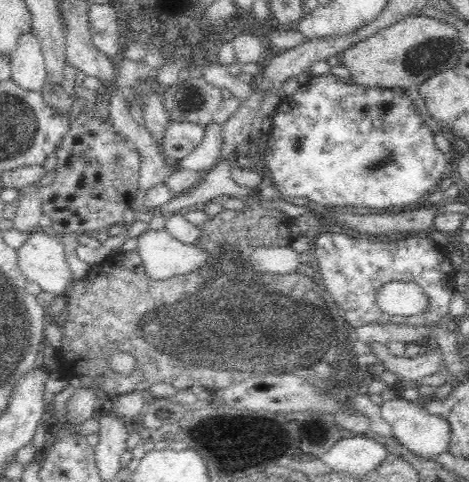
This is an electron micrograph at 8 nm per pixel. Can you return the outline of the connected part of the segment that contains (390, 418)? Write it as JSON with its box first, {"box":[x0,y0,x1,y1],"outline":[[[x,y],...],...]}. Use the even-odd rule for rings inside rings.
{"box":[380,394,448,460],"outline":[[[398,394],[392,400],[384,400],[380,404],[380,414],[386,420],[386,424],[392,426],[396,440],[402,442],[410,450],[412,456],[422,456],[426,460],[436,460],[438,454],[448,452],[446,450],[446,444],[448,444],[448,424],[446,424],[446,420],[430,416],[426,412],[426,408],[408,402],[402,394]]]}

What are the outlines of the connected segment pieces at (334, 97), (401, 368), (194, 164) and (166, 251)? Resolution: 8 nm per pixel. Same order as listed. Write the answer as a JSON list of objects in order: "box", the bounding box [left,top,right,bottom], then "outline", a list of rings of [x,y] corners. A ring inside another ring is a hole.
[{"box":[262,72,452,210],"outline":[[[330,72],[330,74],[320,74],[320,76],[310,76],[306,84],[302,84],[296,92],[292,92],[288,98],[284,98],[276,106],[276,114],[272,116],[272,130],[270,134],[270,144],[264,152],[262,166],[270,172],[270,178],[276,186],[276,190],[282,196],[288,196],[292,202],[300,204],[318,204],[318,206],[356,206],[356,208],[372,208],[372,210],[390,210],[390,208],[406,208],[406,206],[416,206],[418,200],[424,196],[430,196],[434,190],[438,190],[442,182],[442,174],[446,172],[446,166],[452,162],[448,160],[434,144],[434,134],[428,128],[426,120],[418,112],[416,104],[412,98],[406,94],[406,88],[366,88],[366,86],[352,86],[340,72]]]},{"box":[370,342,442,382],"outline":[[[370,342],[372,354],[378,358],[378,362],[396,378],[396,380],[408,380],[418,382],[424,376],[436,374],[442,366],[442,352],[428,352],[416,358],[398,358],[388,352],[388,348],[380,342]]]},{"box":[176,120,224,176],"outline":[[[210,120],[202,128],[204,128],[204,136],[200,144],[194,146],[194,150],[188,154],[186,160],[180,160],[180,164],[176,164],[176,168],[194,170],[200,176],[210,172],[220,162],[224,148],[224,124]]]},{"box":[136,228,208,282],"outline":[[[168,228],[148,230],[136,236],[136,250],[142,258],[148,282],[186,276],[206,266],[208,256],[172,236]]]}]

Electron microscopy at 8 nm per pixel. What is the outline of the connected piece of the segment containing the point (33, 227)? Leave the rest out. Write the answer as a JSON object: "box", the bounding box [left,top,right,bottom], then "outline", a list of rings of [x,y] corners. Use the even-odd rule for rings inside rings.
{"box":[12,188,46,234],"outline":[[[26,188],[22,192],[26,192],[24,200],[18,204],[16,208],[16,216],[12,220],[12,228],[20,234],[34,234],[36,230],[42,228],[42,224],[46,222],[44,220],[44,214],[42,214],[42,204],[40,204],[40,188]]]}

